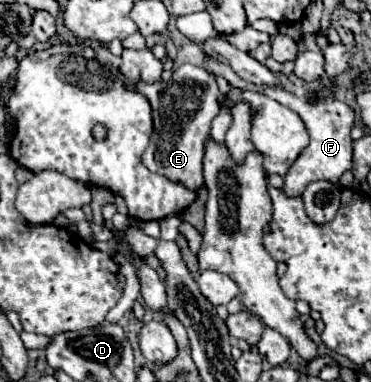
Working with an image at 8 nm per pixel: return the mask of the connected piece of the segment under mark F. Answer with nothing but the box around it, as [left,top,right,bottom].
[204,57,354,197]

